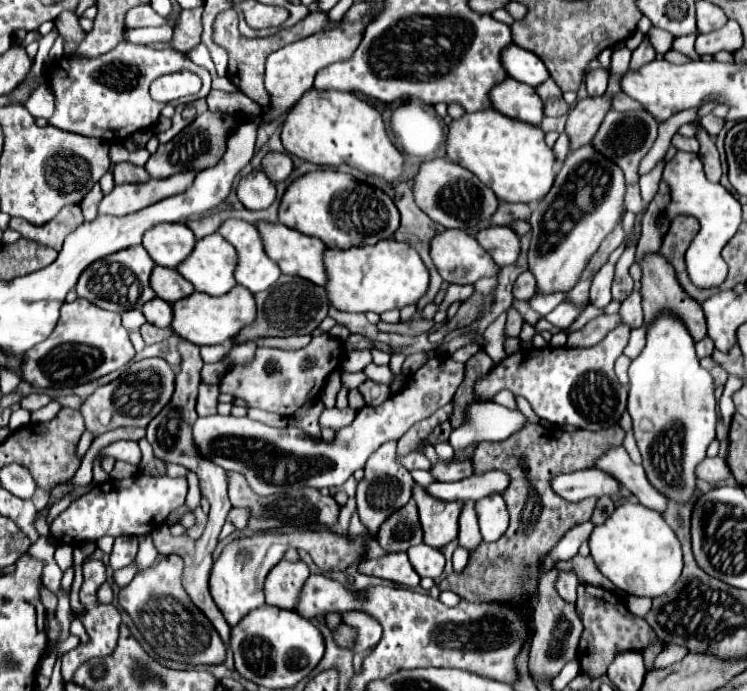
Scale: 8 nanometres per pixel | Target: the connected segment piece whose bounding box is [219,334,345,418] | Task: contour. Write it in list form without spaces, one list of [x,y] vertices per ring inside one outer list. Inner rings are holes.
[[[327,334],[313,338],[309,346],[295,352],[257,348],[255,360],[249,366],[231,368],[223,376],[219,390],[245,400],[249,408],[261,408],[283,418],[291,418],[301,408],[301,404],[305,404],[309,398],[317,398],[323,392],[329,374],[341,366],[343,358],[343,344]]]

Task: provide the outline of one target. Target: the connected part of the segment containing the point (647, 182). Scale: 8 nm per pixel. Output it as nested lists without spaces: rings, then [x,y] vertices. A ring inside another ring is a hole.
[[[659,162],[649,174],[641,176],[641,198],[645,200],[645,204],[649,204],[657,192],[657,186],[659,186],[659,180],[661,180],[661,172],[663,172],[663,162]]]

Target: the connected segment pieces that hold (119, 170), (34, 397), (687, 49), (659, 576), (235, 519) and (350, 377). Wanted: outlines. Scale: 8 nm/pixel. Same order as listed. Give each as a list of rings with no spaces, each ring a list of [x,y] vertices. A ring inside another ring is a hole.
[[[131,162],[115,164],[113,176],[115,184],[137,184],[137,182],[147,182],[151,178],[143,166],[135,166]]]
[[[29,394],[21,400],[21,408],[33,412],[33,410],[39,410],[39,408],[47,406],[49,402],[51,402],[51,396],[47,396],[47,394]]]
[[[689,34],[689,36],[683,36],[683,38],[675,38],[675,40],[673,40],[673,48],[679,50],[679,52],[683,52],[683,54],[691,60],[699,60],[700,56],[694,49],[695,36],[697,36],[697,34]]]
[[[625,502],[615,508],[605,524],[593,528],[589,546],[599,572],[609,578],[619,590],[633,596],[657,598],[673,588],[673,584],[681,576],[681,544],[675,532],[659,512],[649,510],[641,504]]]
[[[233,508],[231,512],[229,512],[229,516],[227,516],[227,522],[231,522],[237,530],[243,530],[245,528],[245,524],[247,524],[247,510],[241,510],[241,508]]]
[[[343,372],[341,374],[341,382],[343,382],[343,388],[357,388],[359,384],[363,384],[365,382],[365,374],[363,372],[357,372],[357,374],[351,374],[351,372]]]

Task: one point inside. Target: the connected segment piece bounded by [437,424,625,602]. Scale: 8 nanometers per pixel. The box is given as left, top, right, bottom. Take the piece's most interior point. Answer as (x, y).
(506, 570)

